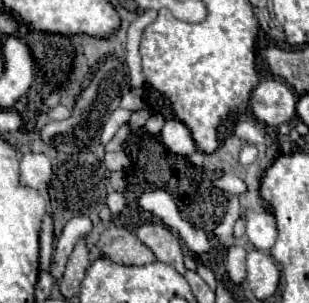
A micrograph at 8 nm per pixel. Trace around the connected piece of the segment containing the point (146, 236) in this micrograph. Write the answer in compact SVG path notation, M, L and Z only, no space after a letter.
M146 223L136 233L140 241L154 251L158 261L176 267L178 273L184 275L186 267L182 261L182 247L178 235L172 229L168 229L164 223Z

